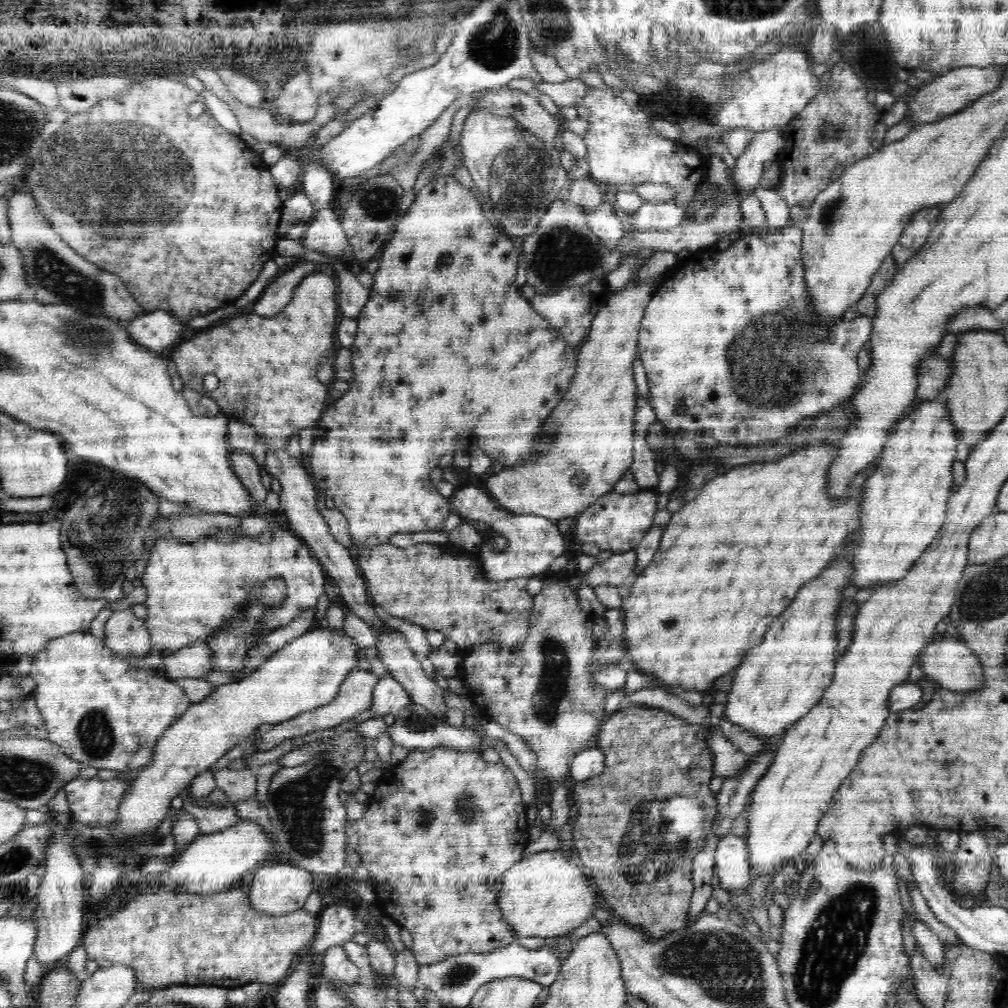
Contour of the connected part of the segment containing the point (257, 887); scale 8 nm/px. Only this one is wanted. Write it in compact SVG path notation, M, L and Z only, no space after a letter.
M278 863L271 866L260 867L254 870L253 879L249 887L249 905L258 914L271 914L280 916L304 906L306 898L312 892L314 874L302 870L293 864Z

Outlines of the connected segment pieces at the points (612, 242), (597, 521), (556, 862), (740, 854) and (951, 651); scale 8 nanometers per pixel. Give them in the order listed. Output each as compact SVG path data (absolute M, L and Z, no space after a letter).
M605 200L596 210L587 214L587 227L599 238L603 247L611 252L614 252L614 248L618 248L624 236L620 215L620 211Z
M615 491L607 493L576 517L574 540L579 540L581 544L597 544L600 550L610 550L613 553L635 550L653 526L654 516L658 512L658 495L654 491L637 491L635 494L616 494Z
M544 850L530 856L523 857L513 864L500 881L498 892L498 907L502 917L510 923L517 937L543 937L544 939L558 937L570 933L582 926L586 918L590 918L596 904L600 901L597 888L592 884L587 870L576 859L570 861L562 851Z
M732 833L724 836L716 846L715 863L715 874L726 892L746 890L751 884L746 839Z
M946 634L942 640L934 640L932 644L925 646L920 654L918 664L922 669L924 679L946 691L968 692L977 691L982 688L984 682L984 671L978 662L978 657L966 643L956 636Z

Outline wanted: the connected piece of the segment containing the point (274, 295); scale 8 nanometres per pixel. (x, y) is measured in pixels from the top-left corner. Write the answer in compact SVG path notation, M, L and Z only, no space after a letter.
M306 261L298 264L290 270L282 270L279 277L272 279L261 292L256 302L252 304L249 311L254 314L260 314L261 317L273 317L279 315L282 309L292 298L294 289L302 279L314 272L320 264Z

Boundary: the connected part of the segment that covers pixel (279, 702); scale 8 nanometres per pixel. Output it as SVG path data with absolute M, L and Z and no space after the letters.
M327 626L313 627L306 634L290 640L282 650L278 650L264 664L251 672L250 677L242 680L232 679L230 683L216 688L202 702L190 704L186 712L182 712L182 716L178 716L178 720L174 720L170 728L166 728L162 738L158 738L154 759L150 760L150 764L130 775L132 777L130 790L120 800L118 818L110 824L112 835L118 837L120 843L125 843L146 831L155 829L172 808L171 800L175 796L184 795L191 780L198 773L208 770L262 724L281 723L302 712L330 704L336 698L346 675L359 668L356 655L360 653L363 654L363 649L346 636L343 630L336 632L329 631Z

